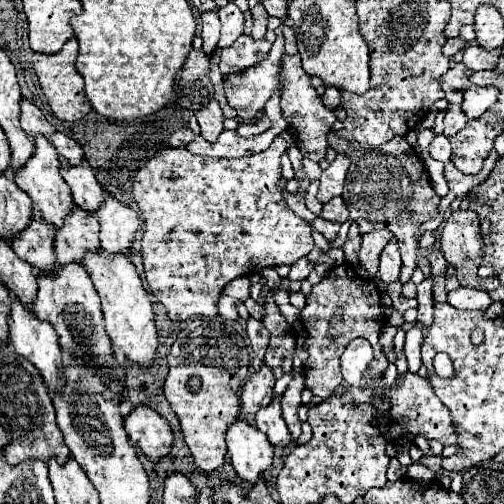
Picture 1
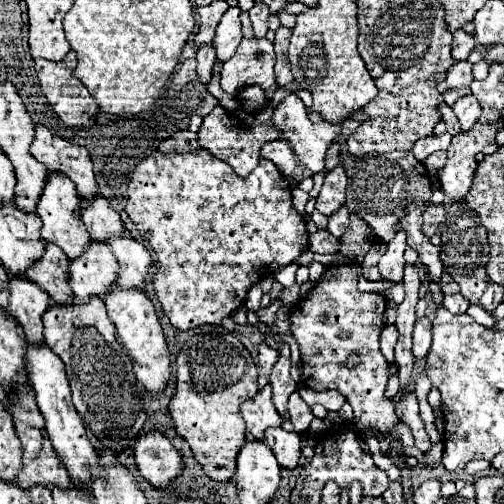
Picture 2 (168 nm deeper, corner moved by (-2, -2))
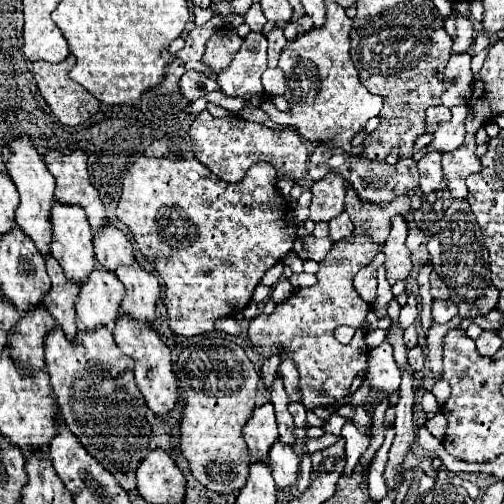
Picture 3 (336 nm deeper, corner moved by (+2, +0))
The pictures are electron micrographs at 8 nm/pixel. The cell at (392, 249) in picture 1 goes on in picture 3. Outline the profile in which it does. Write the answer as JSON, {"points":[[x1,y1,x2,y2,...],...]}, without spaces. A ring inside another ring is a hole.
{"points":[[393,217,393,227,389,233,389,239,383,245,383,253,385,253,385,271,387,271,387,281,393,285,399,279,405,279,411,275,413,263,411,263,411,255,405,247,405,239,407,239,407,223,403,217]]}

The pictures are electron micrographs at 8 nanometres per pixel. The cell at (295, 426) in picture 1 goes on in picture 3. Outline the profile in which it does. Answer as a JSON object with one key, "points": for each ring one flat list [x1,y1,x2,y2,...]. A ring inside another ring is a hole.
{"points":[[289,403,289,413,293,415,293,421,297,427,307,427,307,421,305,421,305,405,303,403]]}

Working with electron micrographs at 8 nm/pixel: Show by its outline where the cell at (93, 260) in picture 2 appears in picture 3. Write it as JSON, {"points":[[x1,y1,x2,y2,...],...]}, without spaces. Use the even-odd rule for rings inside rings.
{"points":[[99,265,79,285,75,301,79,329,95,329,99,325,113,327,119,317,119,305,123,299,123,283,113,271,101,269]]}

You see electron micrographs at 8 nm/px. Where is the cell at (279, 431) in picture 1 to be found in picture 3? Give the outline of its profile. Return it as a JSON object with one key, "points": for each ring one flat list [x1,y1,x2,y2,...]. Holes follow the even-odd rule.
{"points":[[275,441,269,451,269,465,279,489,289,487,299,479,299,455,291,445]]}

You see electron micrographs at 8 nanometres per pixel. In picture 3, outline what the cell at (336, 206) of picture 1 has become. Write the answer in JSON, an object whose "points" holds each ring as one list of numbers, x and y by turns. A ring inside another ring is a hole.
{"points":[[345,211,339,217,335,217,335,221,329,223,329,237,333,241,341,241,341,239,349,237,351,231,353,231,353,223]]}

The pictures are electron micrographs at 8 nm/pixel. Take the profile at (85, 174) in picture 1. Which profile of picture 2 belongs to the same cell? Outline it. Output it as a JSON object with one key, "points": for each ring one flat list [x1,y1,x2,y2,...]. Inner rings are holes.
{"points":[[97,195,91,203,83,207,81,219,93,241,107,243,111,237,123,235,123,223,119,213,113,211,109,201,101,195]]}

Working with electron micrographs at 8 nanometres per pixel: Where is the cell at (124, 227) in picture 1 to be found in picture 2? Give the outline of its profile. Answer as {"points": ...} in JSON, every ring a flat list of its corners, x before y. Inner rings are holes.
{"points":[[125,231,123,237,113,237,109,241,109,247,119,261,119,287,145,291,147,273,153,263,145,245,135,241,129,231]]}

